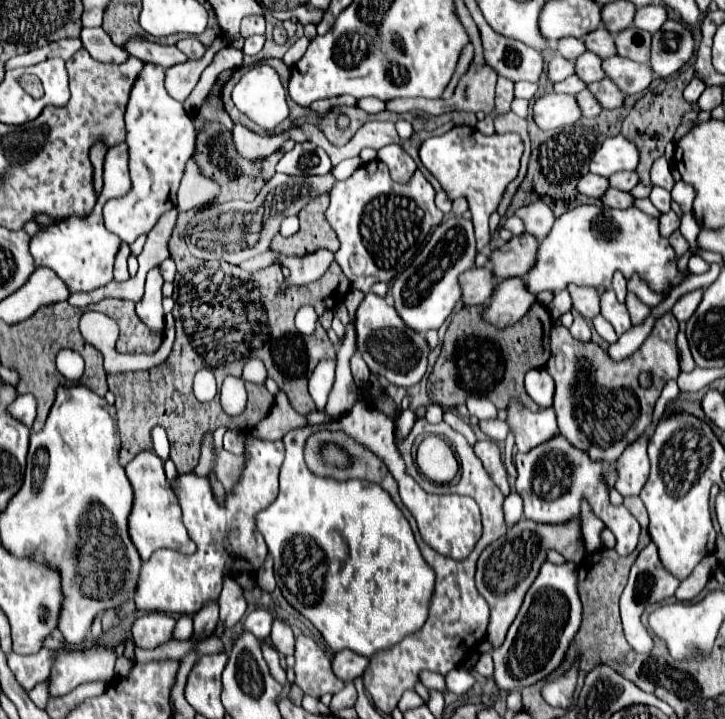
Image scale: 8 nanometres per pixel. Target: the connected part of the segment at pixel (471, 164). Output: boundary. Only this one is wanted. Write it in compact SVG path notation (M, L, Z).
M454 127L452 131L430 137L420 147L420 159L424 167L440 181L442 189L452 200L464 197L472 211L474 231L476 231L476 247L478 251L488 245L490 231L488 219L498 209L502 195L520 171L520 159L524 153L524 141L518 133L504 133L504 135L482 135L474 127Z

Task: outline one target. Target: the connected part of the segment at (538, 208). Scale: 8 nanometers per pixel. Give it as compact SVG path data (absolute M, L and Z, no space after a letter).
M536 201L536 203L532 203L532 205L520 207L520 209L516 211L516 215L518 215L520 219L524 219L526 231L532 233L532 235L536 235L538 239L544 239L544 237L550 233L554 221L556 221L554 211L552 211L546 203L542 203L542 201Z

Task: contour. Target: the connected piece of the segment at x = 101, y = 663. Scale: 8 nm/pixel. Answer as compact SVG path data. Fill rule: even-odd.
M92 647L88 651L60 651L50 673L50 695L66 695L88 681L112 681L114 649Z

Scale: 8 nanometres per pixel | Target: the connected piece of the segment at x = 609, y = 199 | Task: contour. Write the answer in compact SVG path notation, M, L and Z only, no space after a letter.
M616 189L606 191L606 195L602 197L602 201L608 203L608 207L616 207L616 209L628 209L628 207L634 207L634 197L632 197L630 193L616 191Z

